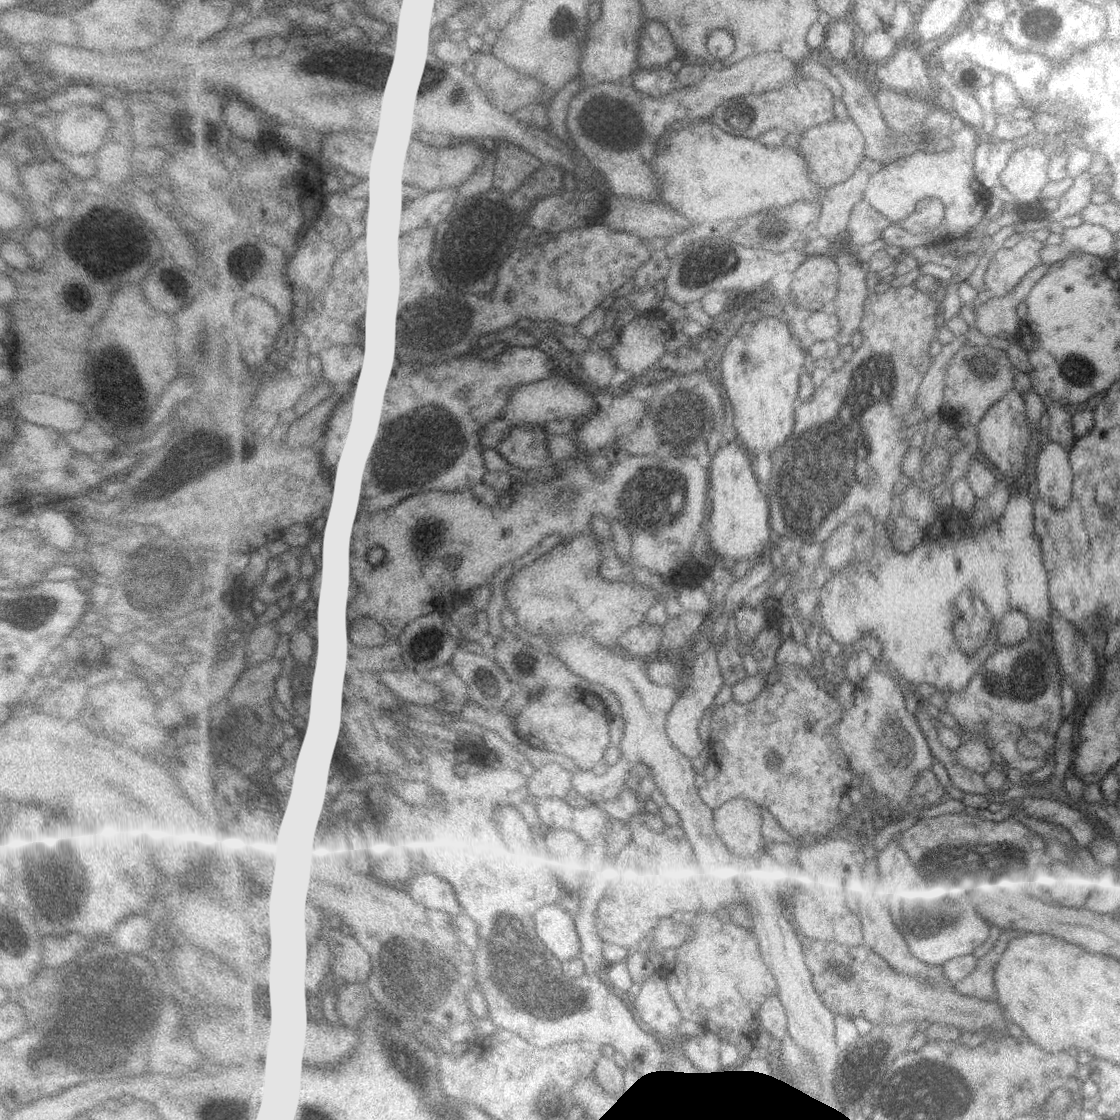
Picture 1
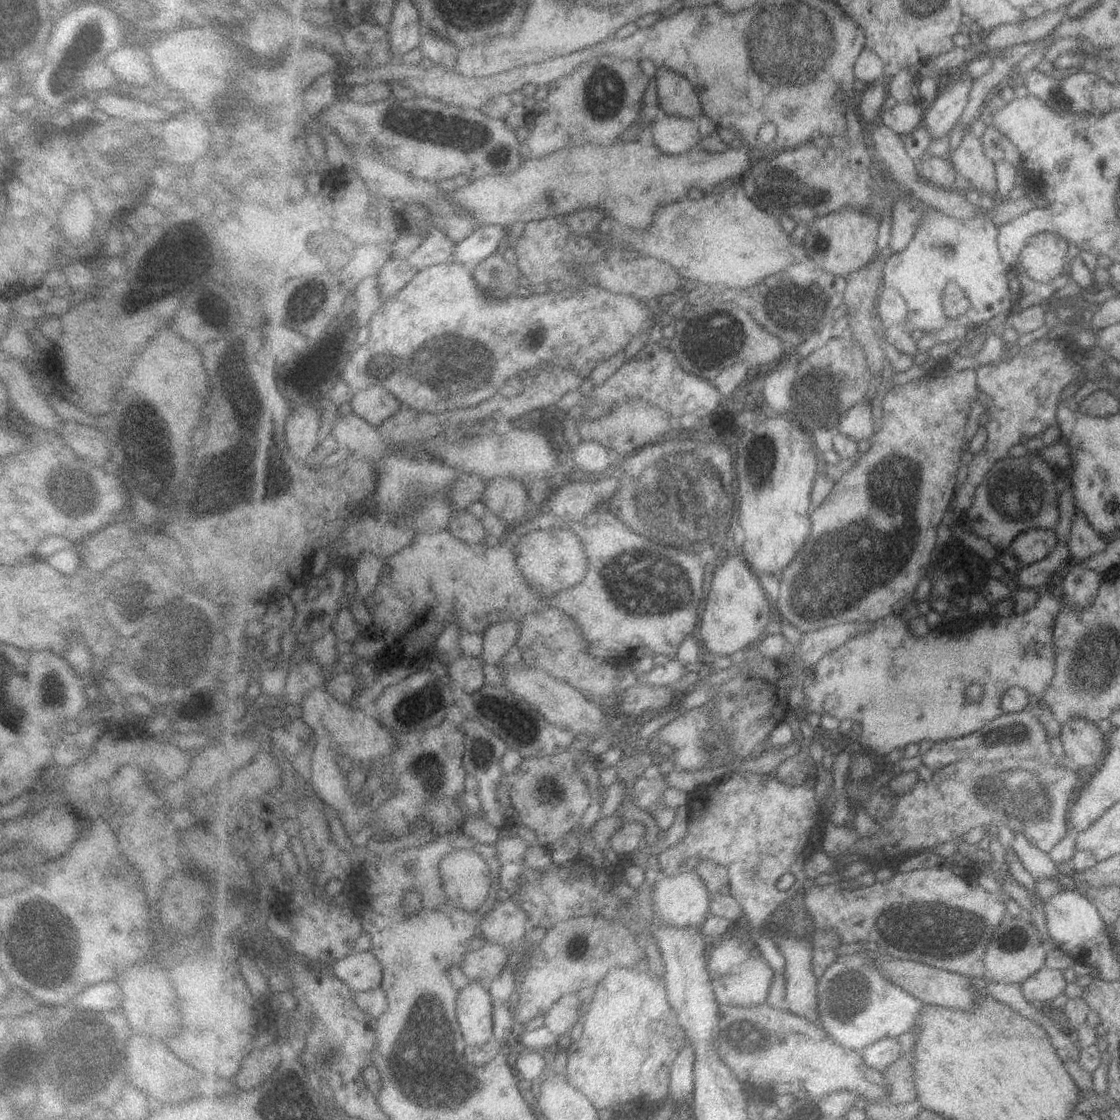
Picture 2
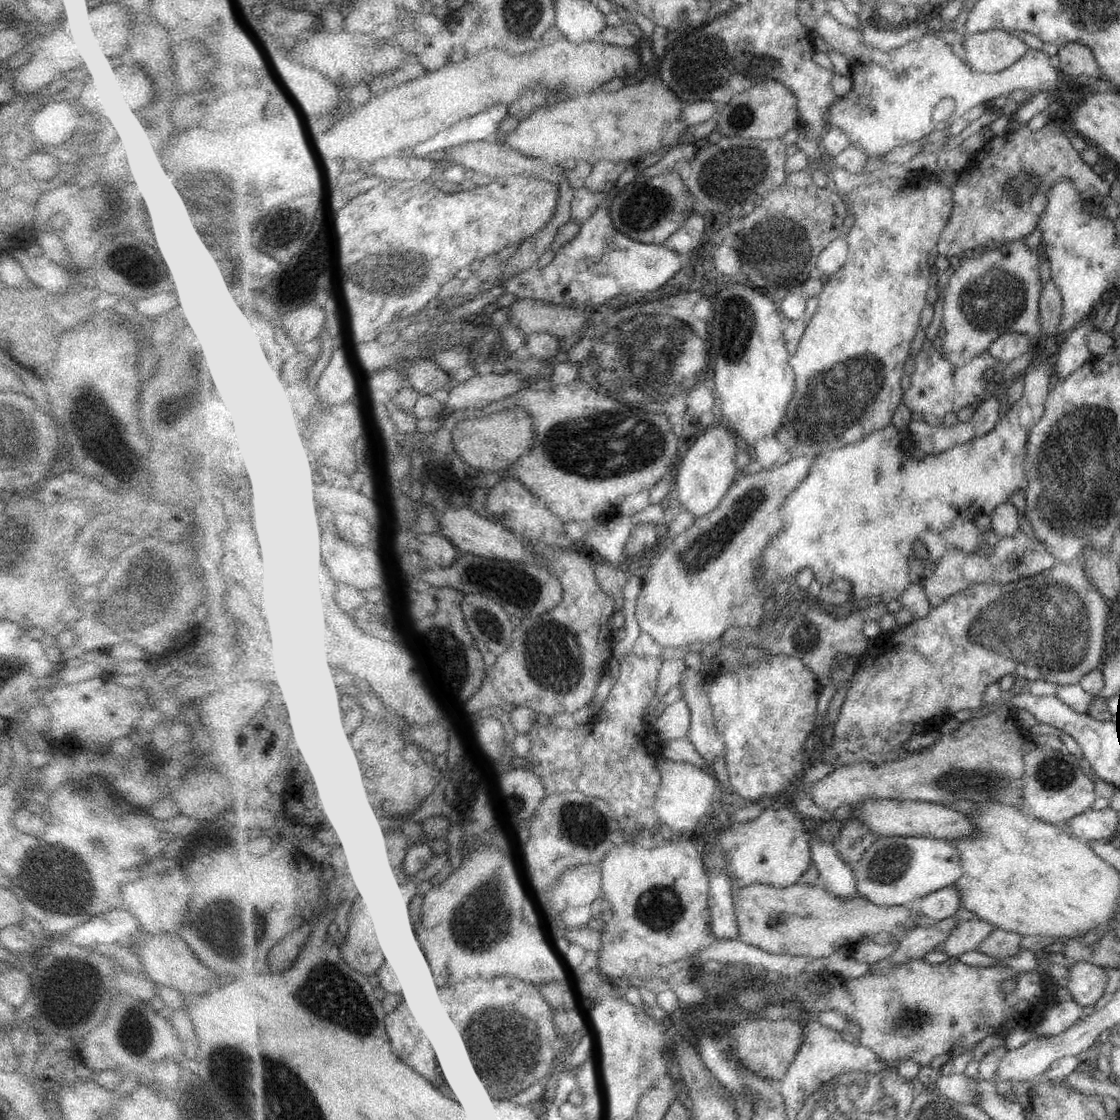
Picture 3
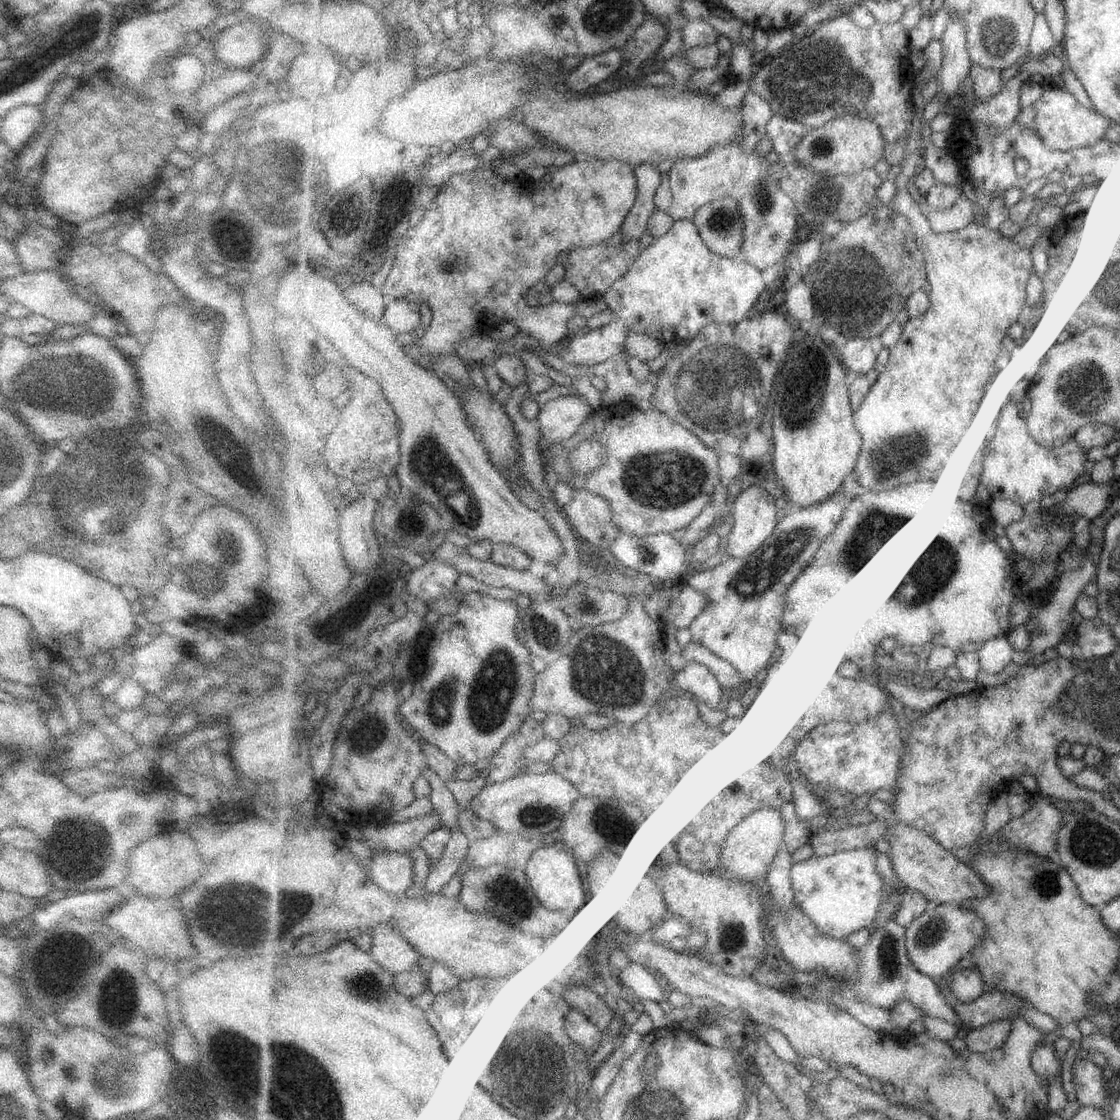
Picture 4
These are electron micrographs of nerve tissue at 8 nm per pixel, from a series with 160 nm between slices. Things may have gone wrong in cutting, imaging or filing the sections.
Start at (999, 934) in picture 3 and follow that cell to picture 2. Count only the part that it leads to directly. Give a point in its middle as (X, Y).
(893, 1117)

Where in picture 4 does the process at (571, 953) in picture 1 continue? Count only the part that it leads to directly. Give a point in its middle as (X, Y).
(553, 874)

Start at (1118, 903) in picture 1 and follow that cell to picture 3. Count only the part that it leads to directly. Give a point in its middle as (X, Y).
(1093, 826)

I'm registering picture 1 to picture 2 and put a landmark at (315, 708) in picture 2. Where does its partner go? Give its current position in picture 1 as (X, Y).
(295, 639)

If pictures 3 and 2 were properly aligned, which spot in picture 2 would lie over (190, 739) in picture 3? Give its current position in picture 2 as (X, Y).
(190, 814)

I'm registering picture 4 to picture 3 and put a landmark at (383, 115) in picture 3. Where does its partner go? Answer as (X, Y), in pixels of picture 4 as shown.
(459, 96)

